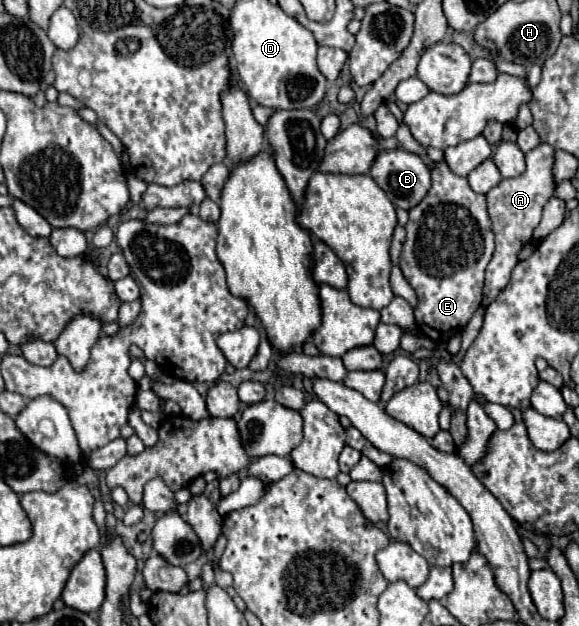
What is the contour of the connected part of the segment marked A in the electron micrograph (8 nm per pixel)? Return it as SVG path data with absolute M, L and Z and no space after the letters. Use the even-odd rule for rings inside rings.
M539 144L537 148L525 154L527 170L515 178L503 178L495 188L487 192L487 212L493 224L495 234L495 254L485 272L485 296L483 306L493 302L497 294L507 286L511 270L519 262L519 252L525 244L531 242L533 230L541 220L541 210L545 202L553 196L553 162L555 162L555 148L549 144Z

